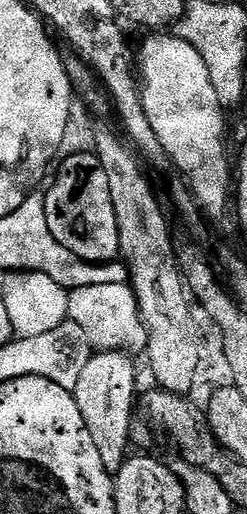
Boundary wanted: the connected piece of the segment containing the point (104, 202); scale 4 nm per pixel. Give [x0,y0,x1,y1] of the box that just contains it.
[44,151,120,264]

